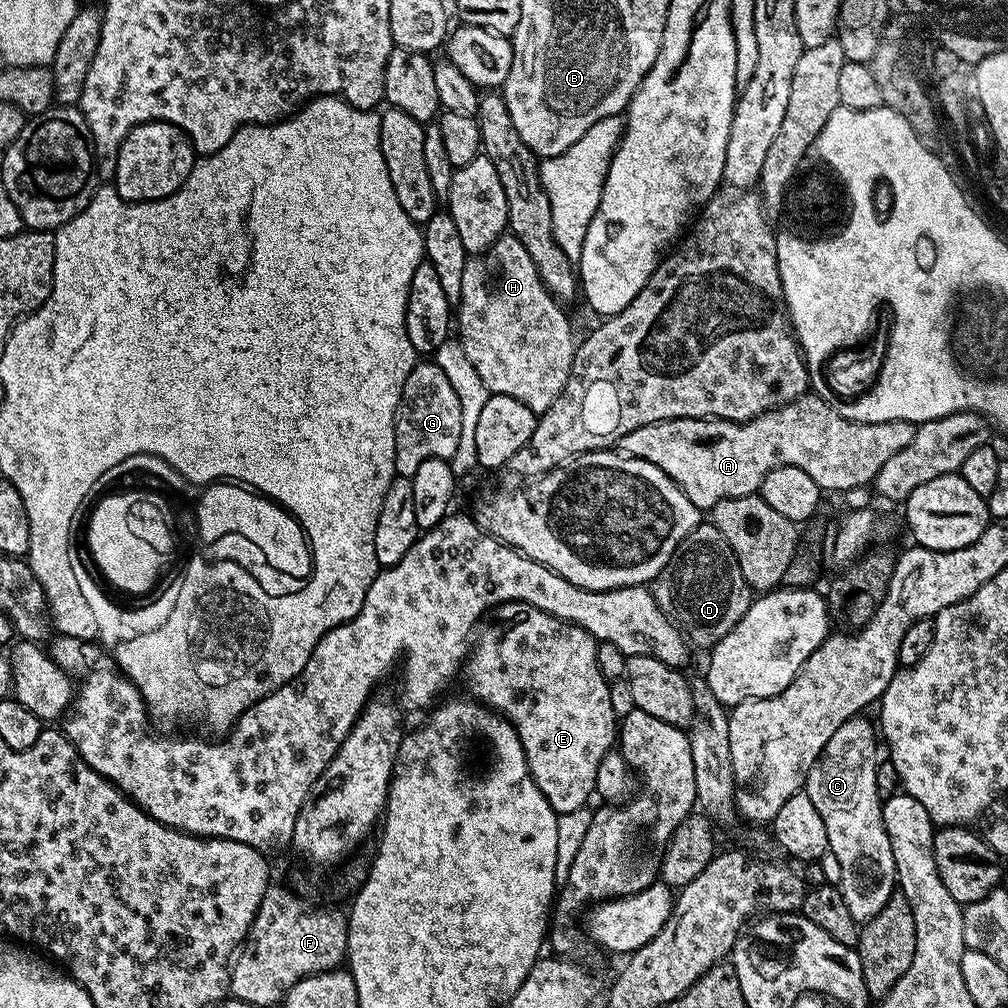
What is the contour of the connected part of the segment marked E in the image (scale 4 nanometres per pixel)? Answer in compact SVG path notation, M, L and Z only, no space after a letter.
M527 602L501 604L494 615L500 621L485 623L475 633L474 643L465 659L462 680L464 676L467 695L499 712L515 726L526 754L528 773L556 813L585 807L596 791L599 763L618 740L618 718L614 706L610 706L610 684L598 666L598 642L582 626L559 620Z

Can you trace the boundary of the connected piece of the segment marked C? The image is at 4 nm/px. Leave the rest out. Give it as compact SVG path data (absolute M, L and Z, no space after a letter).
M851 716L834 730L803 786L826 826L828 850L834 852L842 868L838 885L842 898L846 898L850 914L861 922L874 918L898 888L894 850L882 818L882 797L878 794L878 732L866 717Z

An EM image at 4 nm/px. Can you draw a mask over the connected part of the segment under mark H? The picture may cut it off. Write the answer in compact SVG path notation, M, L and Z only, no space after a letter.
M511 234L499 236L482 253L469 255L466 270L462 270L462 294L454 312L455 327L460 327L458 339L466 358L482 378L489 393L509 396L525 404L534 413L542 413L562 394L572 372L577 341L572 341L572 324L551 296L534 266L534 258L526 254L526 246Z

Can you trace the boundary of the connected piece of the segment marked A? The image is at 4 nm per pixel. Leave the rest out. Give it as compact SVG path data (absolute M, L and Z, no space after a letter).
M805 394L794 402L743 422L678 418L654 422L650 426L638 426L638 430L630 430L630 434L621 438L618 448L626 456L658 466L658 470L665 472L684 491L686 498L694 502L696 508L710 510L726 498L759 493L766 474L770 474L770 470L778 466L798 466L798 470L806 470L806 474L810 474L810 478L814 478L814 482L818 482L818 486L825 493L848 492L851 488L862 487L863 484L871 485L878 470L886 466L886 461L894 458L898 450L910 446L910 438L914 438L915 433L916 425L905 420L887 420L881 424L863 424L847 420L820 396Z

